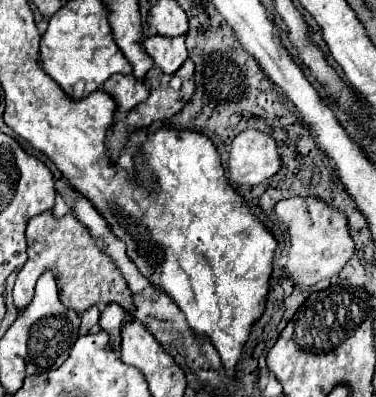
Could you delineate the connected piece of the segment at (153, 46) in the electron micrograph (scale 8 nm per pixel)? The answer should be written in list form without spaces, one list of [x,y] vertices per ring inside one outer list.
[[[160,34],[146,36],[144,48],[154,58],[156,66],[162,68],[164,74],[174,74],[182,66],[182,62],[188,58],[184,36],[176,36],[176,38],[164,38]]]

